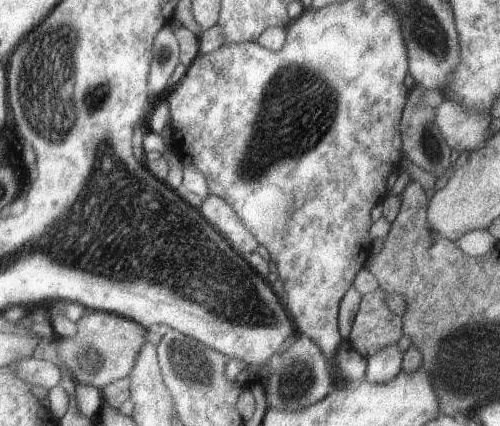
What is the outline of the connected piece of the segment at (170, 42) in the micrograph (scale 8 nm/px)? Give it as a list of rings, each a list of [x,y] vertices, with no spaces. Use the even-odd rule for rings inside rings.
[[[170,23],[156,34],[152,45],[154,56],[148,74],[149,97],[162,96],[168,91],[168,80],[179,64],[179,42],[169,25]]]

